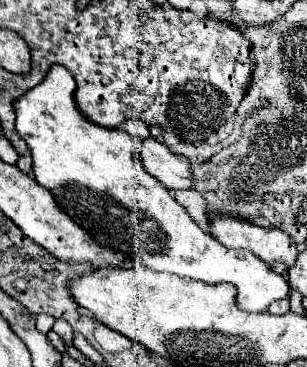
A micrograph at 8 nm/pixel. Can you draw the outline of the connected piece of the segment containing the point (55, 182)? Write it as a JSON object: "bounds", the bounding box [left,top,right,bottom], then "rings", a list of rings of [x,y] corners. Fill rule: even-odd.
{"bounds":[16,65,290,313],"rings":[[[52,65],[46,73],[44,81],[22,95],[16,103],[16,129],[20,137],[28,143],[32,159],[34,159],[34,177],[38,185],[46,187],[58,207],[74,219],[82,229],[86,229],[102,247],[120,251],[128,259],[138,261],[146,269],[152,271],[168,271],[178,277],[200,279],[206,283],[232,283],[238,291],[236,305],[242,311],[260,313],[272,301],[286,299],[290,287],[282,275],[274,275],[266,263],[262,263],[256,255],[250,255],[246,249],[226,249],[216,239],[212,239],[206,231],[202,231],[190,213],[170,195],[170,191],[158,183],[138,159],[140,143],[128,135],[126,131],[102,129],[84,119],[84,115],[74,107],[74,89],[76,83],[70,71],[62,65]]]}

